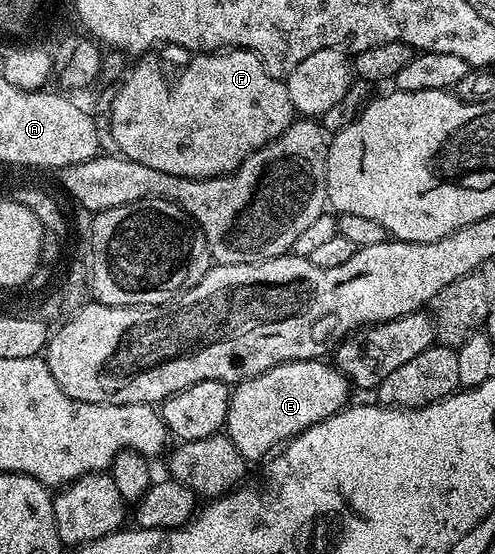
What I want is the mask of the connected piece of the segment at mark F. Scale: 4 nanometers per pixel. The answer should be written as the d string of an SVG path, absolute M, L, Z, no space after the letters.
M220 50L195 54L192 62L170 82L159 62L143 56L127 74L111 102L111 138L120 155L137 164L182 178L216 178L231 174L253 152L289 128L296 111L283 78L275 78L252 50Z

